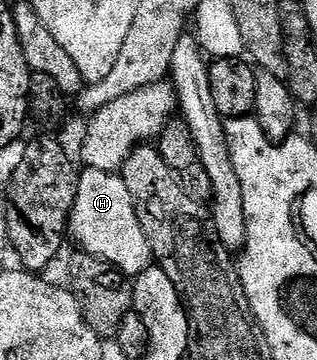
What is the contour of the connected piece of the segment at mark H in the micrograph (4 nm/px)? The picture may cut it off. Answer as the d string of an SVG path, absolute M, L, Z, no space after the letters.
M83 169L78 175L78 191L70 213L69 237L78 241L77 249L117 268L127 276L137 276L152 264L150 242L140 228L132 192L117 173Z

